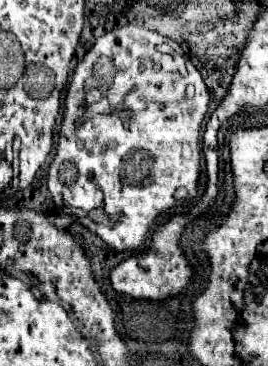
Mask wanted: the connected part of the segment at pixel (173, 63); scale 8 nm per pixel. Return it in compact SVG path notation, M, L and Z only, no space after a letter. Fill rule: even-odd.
M123 25L123 27L115 27L113 31L105 33L103 37L99 37L93 47L85 53L85 57L77 63L75 67L75 73L66 90L65 95L65 109L63 109L63 121L61 121L61 131L59 131L59 145L57 145L57 153L55 153L55 159L51 163L51 173L47 175L47 187L51 191L51 197L53 201L59 205L59 207L75 207L75 209L83 209L83 211L91 211L91 209L103 209L109 217L109 223L103 225L103 223L95 223L95 221L89 221L89 219L81 219L85 225L89 225L89 229L99 235L107 245L111 245L113 249L117 251L129 251L129 249L139 249L143 247L149 231L151 231L151 225L155 223L155 219L161 215L161 213L167 213L171 207L175 207L177 199L175 199L175 191L179 187L187 187L187 189L197 189L199 187L199 181L201 181L201 173L203 173L203 167L201 167L201 147L199 147L199 131L201 131L201 123L205 119L205 113L207 113L207 107L209 107L209 101L211 101L211 95L209 95L209 89L207 85L203 83L202 76L199 70L190 62L190 59L181 53L180 50L174 49L173 42L169 39L155 33L155 31L149 31L141 25ZM107 99L107 106L96 106L97 103L101 104L101 101ZM89 107L94 107L93 115L91 118L81 121L81 117L85 113L89 113L91 110Z

